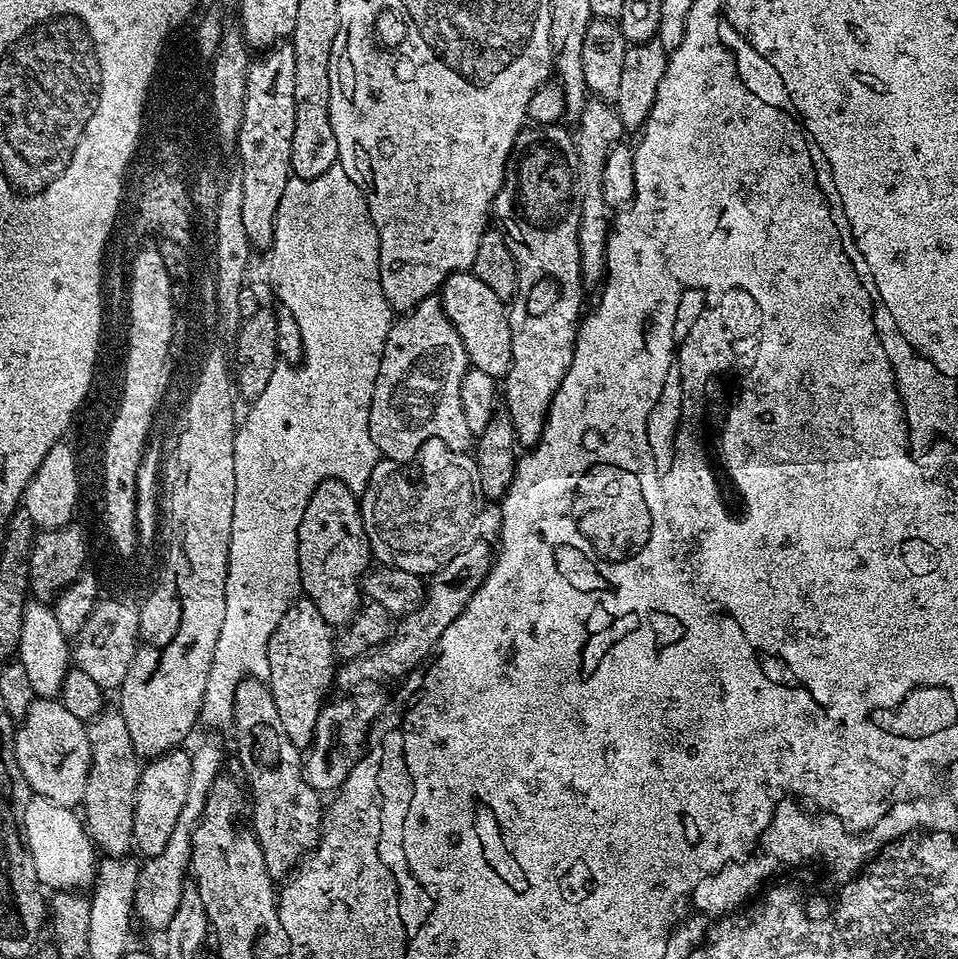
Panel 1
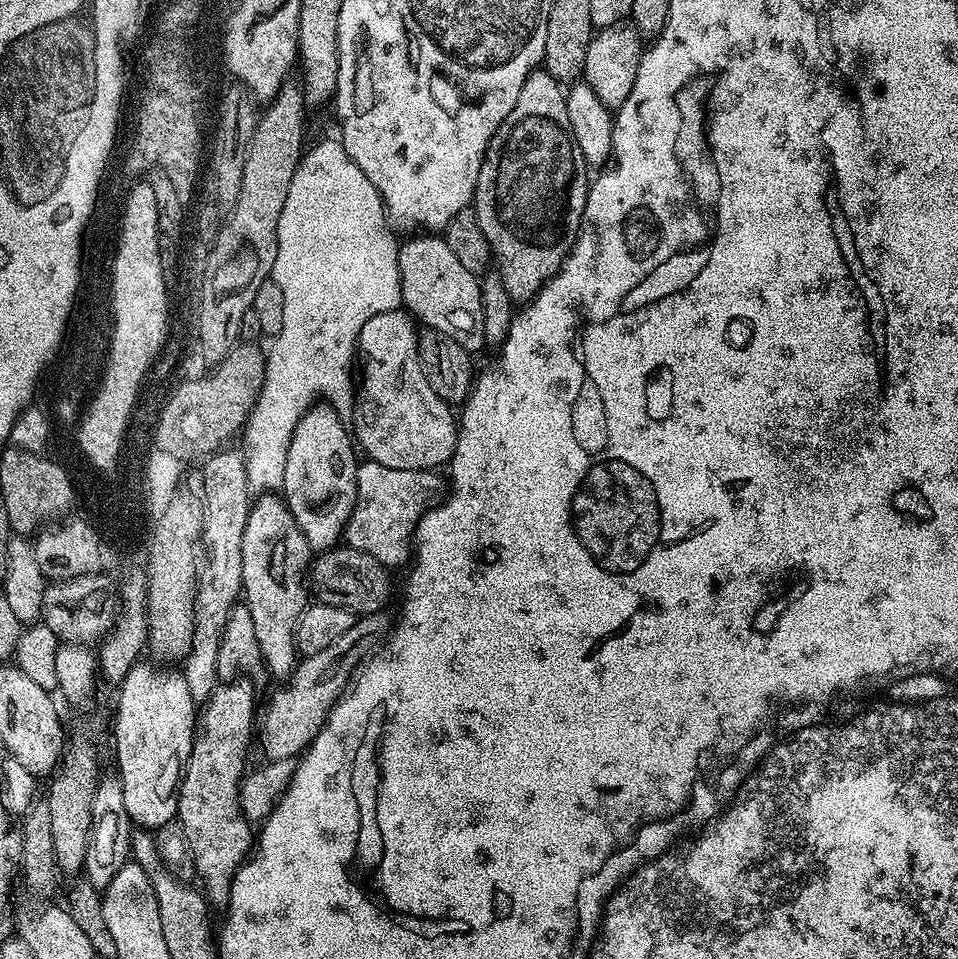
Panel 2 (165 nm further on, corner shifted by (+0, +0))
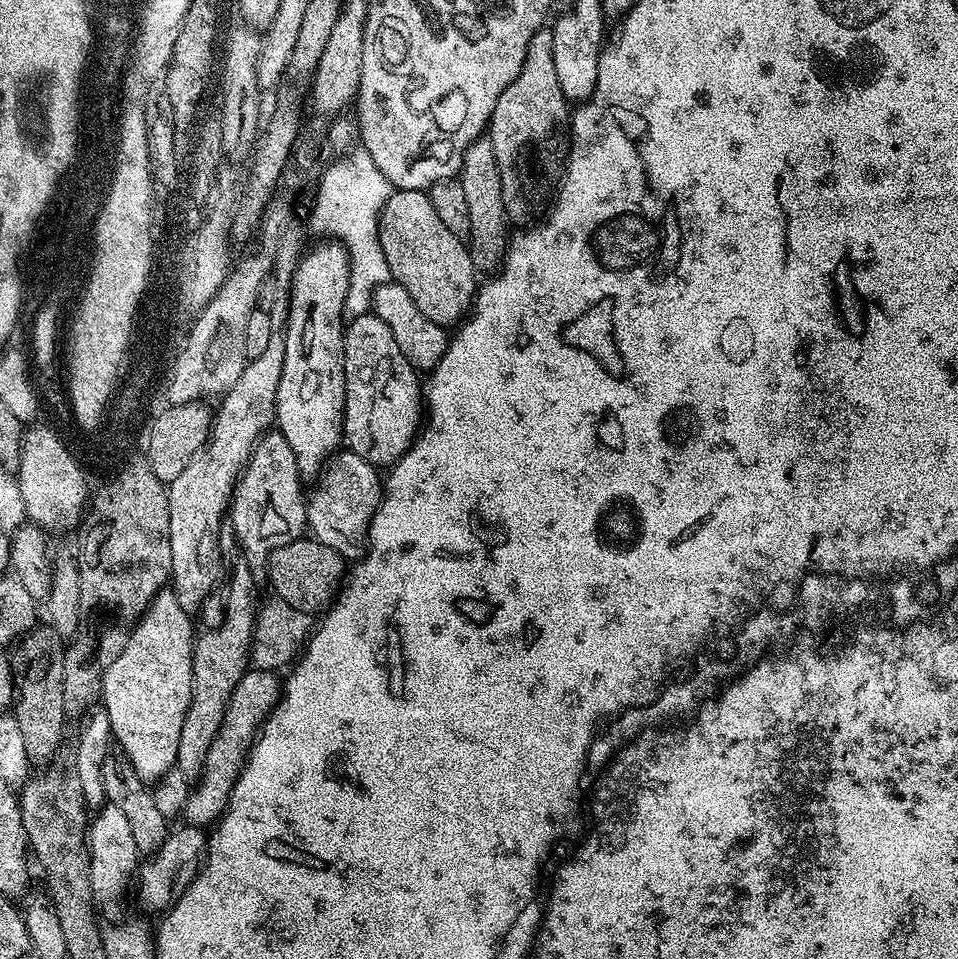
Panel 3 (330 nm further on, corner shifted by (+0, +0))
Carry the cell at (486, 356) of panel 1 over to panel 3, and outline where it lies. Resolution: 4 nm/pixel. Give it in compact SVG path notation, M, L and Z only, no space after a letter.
M393 191L380 211L380 241L389 277L414 298L418 310L430 322L456 326L469 315L478 291L478 276L472 267L468 245L450 234L434 211L427 191Z

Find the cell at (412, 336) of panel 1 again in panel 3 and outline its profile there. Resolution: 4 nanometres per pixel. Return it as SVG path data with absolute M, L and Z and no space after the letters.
M374 314L351 317L344 330L344 440L347 451L377 466L391 466L407 452L422 424L422 380L398 350L394 334Z

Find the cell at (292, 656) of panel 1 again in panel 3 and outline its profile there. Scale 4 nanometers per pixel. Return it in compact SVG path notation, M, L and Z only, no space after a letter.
M268 430L257 440L249 454L248 462L244 465L236 488L233 490L230 505L230 519L236 527L236 540L244 551L243 559L253 570L263 569L274 550L305 535L308 528L308 509L305 493L300 493L302 477L298 470L298 462L294 462L294 450L290 450L290 442L279 430Z

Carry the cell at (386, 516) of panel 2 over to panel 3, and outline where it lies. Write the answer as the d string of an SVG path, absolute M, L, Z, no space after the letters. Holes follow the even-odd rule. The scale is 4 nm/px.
M347 450L337 451L329 459L319 477L320 485L313 490L312 496L310 492L306 500L308 528L318 543L324 543L341 554L347 553L349 557L363 557L368 528L372 524L376 509L380 507L382 495L382 476L376 472L379 472L377 465L366 462L366 458ZM367 500L370 507L360 516Z

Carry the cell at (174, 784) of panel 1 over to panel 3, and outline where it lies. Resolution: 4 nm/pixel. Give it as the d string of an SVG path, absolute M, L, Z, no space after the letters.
M165 590L152 600L152 605L148 607L144 615L136 621L134 627L129 631L128 641L110 662L110 666L104 672L104 686L102 689L102 706L108 711L110 718L110 730L112 739L118 745L119 751L130 758L130 766L138 770L138 774L145 782L155 782L160 777L165 776L170 769L176 767L176 755L178 754L178 738L182 738L182 722L186 722L186 710L192 701L192 645L194 643L194 631L192 632L193 617L188 615L186 610L179 605L178 598L172 590Z

